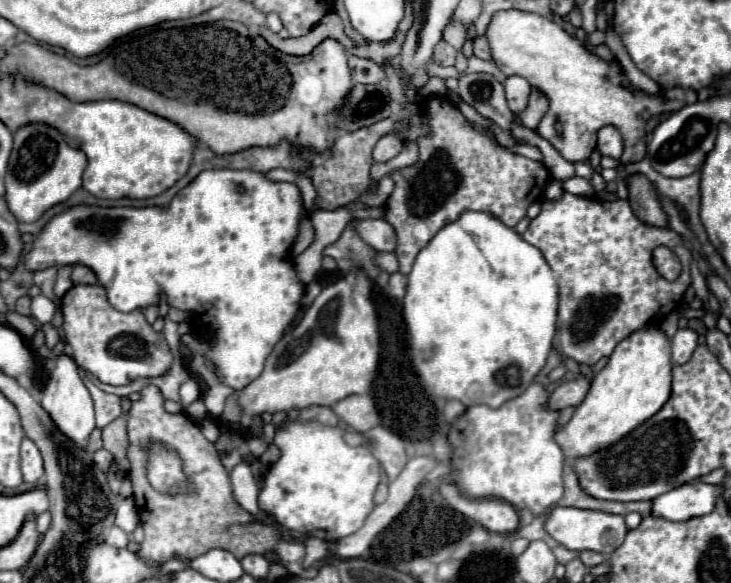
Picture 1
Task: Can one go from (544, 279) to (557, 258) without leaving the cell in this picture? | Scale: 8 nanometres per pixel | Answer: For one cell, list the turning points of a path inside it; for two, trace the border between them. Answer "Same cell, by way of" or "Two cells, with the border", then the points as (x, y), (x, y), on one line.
Two cells, with the border (522, 235), (522, 238), (528, 244), (536, 246), (542, 252), (557, 280), (559, 304), (553, 348)

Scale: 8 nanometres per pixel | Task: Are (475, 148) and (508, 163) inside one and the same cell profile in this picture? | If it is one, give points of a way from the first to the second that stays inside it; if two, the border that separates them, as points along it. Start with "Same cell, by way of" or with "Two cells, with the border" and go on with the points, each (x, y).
Same cell, by way of (505, 158)

